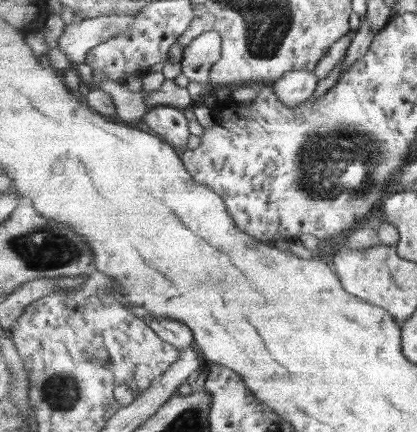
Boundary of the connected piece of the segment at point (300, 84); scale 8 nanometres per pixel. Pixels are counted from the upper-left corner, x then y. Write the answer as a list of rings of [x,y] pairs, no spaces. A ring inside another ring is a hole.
[[[294,70],[273,83],[281,102],[289,108],[297,108],[314,96],[320,81],[315,71]]]

